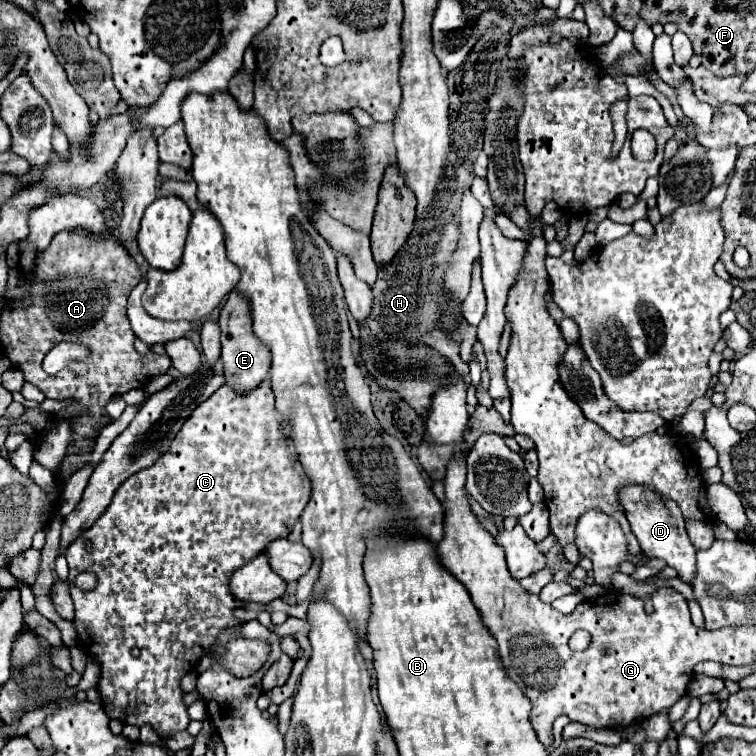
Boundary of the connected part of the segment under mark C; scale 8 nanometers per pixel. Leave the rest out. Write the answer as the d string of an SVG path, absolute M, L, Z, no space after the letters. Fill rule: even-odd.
M264 379L264 383L260 383L260 387L252 387L252 391L244 391L244 395L240 395L240 391L236 391L234 387L222 385L220 391L216 391L200 407L196 407L196 411L192 411L192 415L186 419L186 423L182 425L182 429L170 443L170 449L164 455L160 455L160 459L152 467L142 469L140 473L126 479L116 489L116 495L114 495L112 503L108 505L106 513L66 549L64 555L68 559L70 577L76 577L78 573L88 571L88 573L94 573L98 579L98 585L94 591L84 591L84 589L72 585L70 593L72 593L74 607L76 607L76 617L74 617L74 627L78 633L76 647L84 655L88 655L88 651L90 651L90 655L96 657L100 663L98 691L102 697L102 707L110 719L118 719L124 725L138 725L138 727L148 723L160 735L174 735L188 727L190 717L188 717L188 705L184 703L186 693L180 687L182 677L188 671L192 671L202 657L214 653L214 647L216 647L222 631L238 633L240 627L244 625L244 621L238 621L232 613L236 607L244 607L244 601L240 601L240 599L236 601L232 597L232 593L228 591L228 579L232 577L232 573L236 569L244 567L244 563L248 563L256 555L264 553L264 547L268 547L266 545L268 539L288 537L288 533L292 531L294 523L300 519L300 515L312 495L312 485L308 483L308 477L304 475L304 469L300 467L300 461L296 459L296 451L292 451L292 441L282 433L282 421L284 421L284 417L274 407L270 379ZM134 647L140 649L138 657L132 655Z

